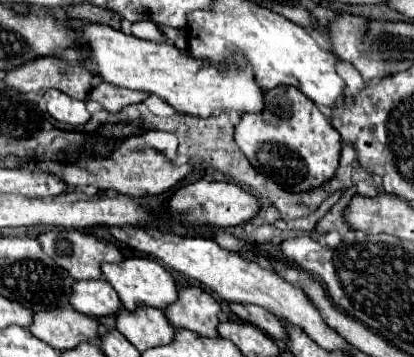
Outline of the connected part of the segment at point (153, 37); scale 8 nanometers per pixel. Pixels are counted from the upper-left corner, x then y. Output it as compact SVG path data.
M133 23L131 25L131 33L135 37L149 39L149 41L165 41L163 35L157 31L157 25L155 23Z

